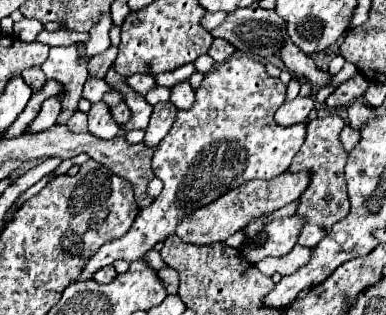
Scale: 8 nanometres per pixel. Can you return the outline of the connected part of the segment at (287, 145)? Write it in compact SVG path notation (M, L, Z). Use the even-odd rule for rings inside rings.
M232 56L206 72L192 108L186 112L178 110L170 132L154 150L152 172L164 182L162 194L148 208L140 210L134 226L122 238L106 242L86 262L78 280L92 280L94 272L116 260L134 262L142 258L156 242L174 234L186 214L214 202L244 182L256 178L272 180L286 172L306 138L306 122L286 128L274 122L274 112L284 104L284 98L286 86L278 78L268 76L260 60Z

